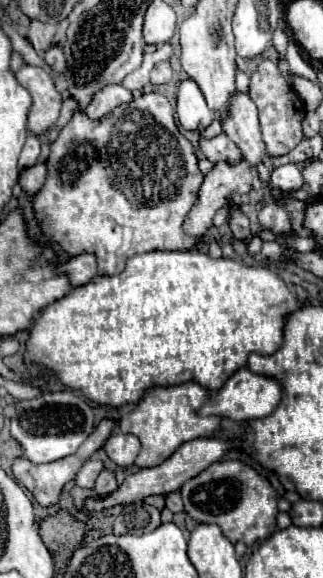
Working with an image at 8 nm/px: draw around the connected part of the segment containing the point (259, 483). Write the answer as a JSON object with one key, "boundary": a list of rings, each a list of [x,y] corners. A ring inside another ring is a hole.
{"boundary":[[[214,462],[204,472],[184,482],[180,488],[180,496],[184,502],[184,512],[190,518],[194,518],[196,522],[218,524],[228,540],[234,544],[244,542],[246,546],[252,546],[276,532],[278,494],[266,478],[262,478],[254,468],[242,462]]]}

